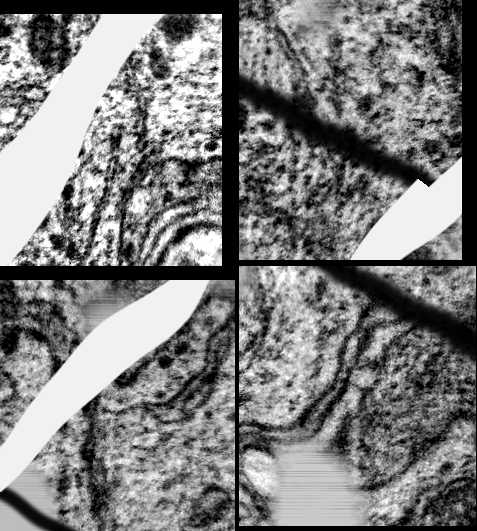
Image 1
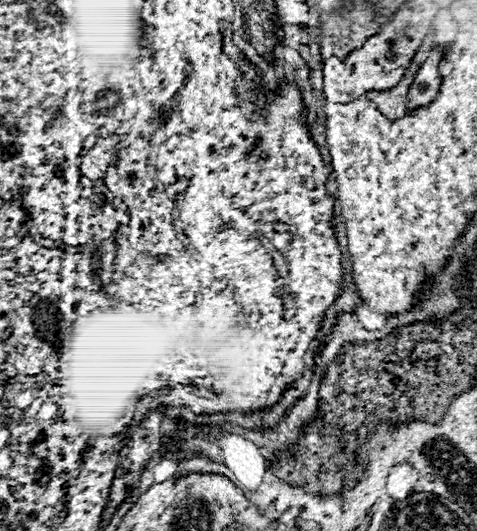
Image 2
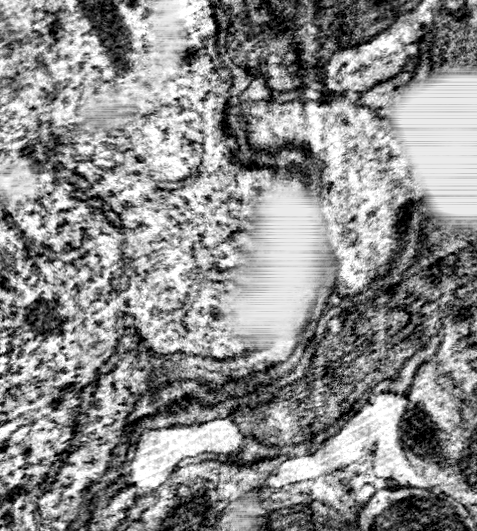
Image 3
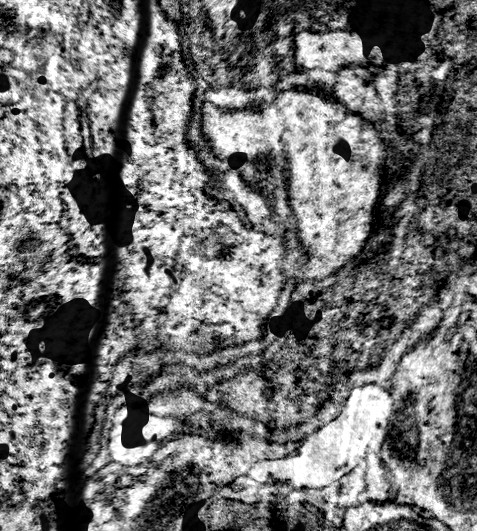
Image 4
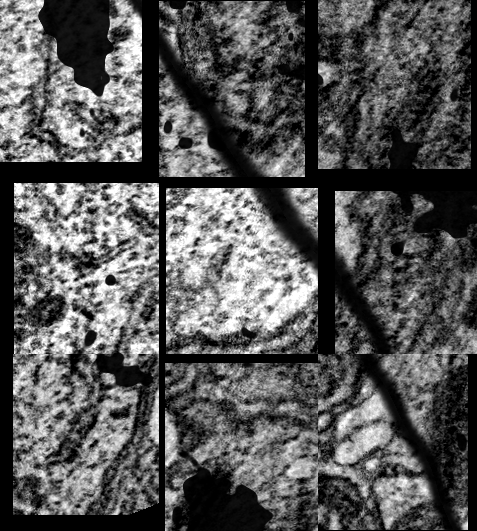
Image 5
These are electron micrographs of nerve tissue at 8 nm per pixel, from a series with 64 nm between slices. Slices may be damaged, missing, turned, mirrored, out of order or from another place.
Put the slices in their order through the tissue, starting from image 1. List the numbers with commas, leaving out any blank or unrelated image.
1, 2, 3, 4, 5

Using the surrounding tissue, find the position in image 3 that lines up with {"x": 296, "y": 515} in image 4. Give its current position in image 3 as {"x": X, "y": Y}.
{"x": 305, "y": 507}

